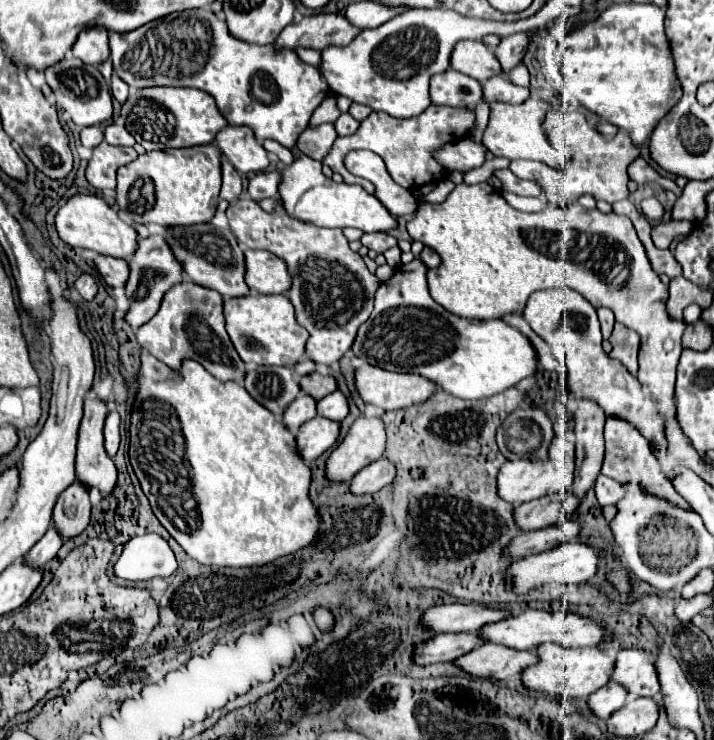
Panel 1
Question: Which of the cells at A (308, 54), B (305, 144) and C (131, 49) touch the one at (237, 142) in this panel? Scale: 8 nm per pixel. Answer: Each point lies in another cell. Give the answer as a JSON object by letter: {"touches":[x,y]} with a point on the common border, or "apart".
{"A":"apart","B":"apart","C":{"touches":[248,128]}}

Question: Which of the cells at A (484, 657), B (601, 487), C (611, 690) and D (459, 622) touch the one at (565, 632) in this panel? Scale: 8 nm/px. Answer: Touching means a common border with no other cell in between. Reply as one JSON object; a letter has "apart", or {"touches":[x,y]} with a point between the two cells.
{"A":{"touches":[507,646]},"B":"apart","C":"apart","D":{"touches":[493,621]}}

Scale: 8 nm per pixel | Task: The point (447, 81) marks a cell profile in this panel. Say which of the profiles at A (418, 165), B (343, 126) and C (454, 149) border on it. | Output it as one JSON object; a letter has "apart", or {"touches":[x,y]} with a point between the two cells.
{"A":{"touches":[452,107]},"B":"apart","C":"apart"}

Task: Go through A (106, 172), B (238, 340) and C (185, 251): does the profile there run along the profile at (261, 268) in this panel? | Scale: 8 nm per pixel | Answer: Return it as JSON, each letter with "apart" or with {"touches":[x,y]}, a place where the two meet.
{"A":"apart","B":{"touches":[269,293]},"C":{"touches":[244,271]}}

